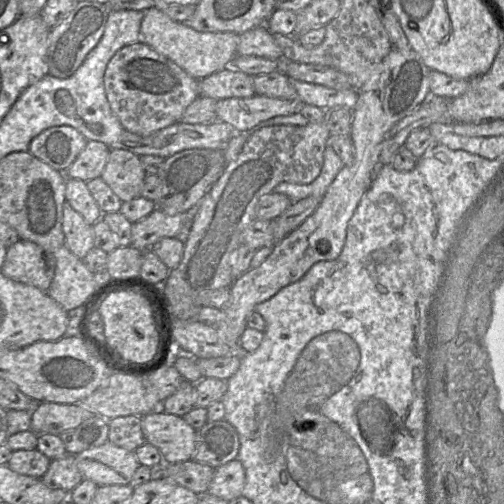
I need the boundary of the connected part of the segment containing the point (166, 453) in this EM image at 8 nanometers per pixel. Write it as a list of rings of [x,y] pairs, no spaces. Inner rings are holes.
[[[158,409],[141,417],[141,427],[146,443],[160,451],[164,464],[193,459],[197,431],[182,417]]]

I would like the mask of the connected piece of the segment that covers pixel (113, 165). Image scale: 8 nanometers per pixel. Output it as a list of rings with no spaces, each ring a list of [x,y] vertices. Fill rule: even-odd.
[[[116,149],[110,151],[100,177],[121,202],[127,202],[141,196],[146,175],[139,156]]]

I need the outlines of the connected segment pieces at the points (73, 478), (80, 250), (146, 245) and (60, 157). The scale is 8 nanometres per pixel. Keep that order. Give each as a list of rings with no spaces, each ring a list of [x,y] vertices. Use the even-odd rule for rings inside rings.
[[[65,455],[51,460],[47,472],[40,479],[49,488],[70,493],[84,478],[76,465],[75,455]]]
[[[68,202],[63,203],[62,230],[68,249],[79,259],[83,259],[94,247],[92,225],[76,212]]]
[[[155,208],[145,218],[132,223],[131,246],[147,251],[162,238],[179,238],[184,244],[190,221],[191,211],[185,215],[168,215]]]
[[[54,126],[34,137],[27,151],[51,168],[64,173],[86,143],[85,137],[75,128]]]

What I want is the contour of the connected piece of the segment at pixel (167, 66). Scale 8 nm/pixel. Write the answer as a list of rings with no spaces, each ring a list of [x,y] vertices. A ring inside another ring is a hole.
[[[139,40],[122,47],[110,59],[104,74],[104,89],[111,110],[121,125],[129,132],[145,137],[180,122],[185,109],[199,97],[198,81],[174,62]]]

